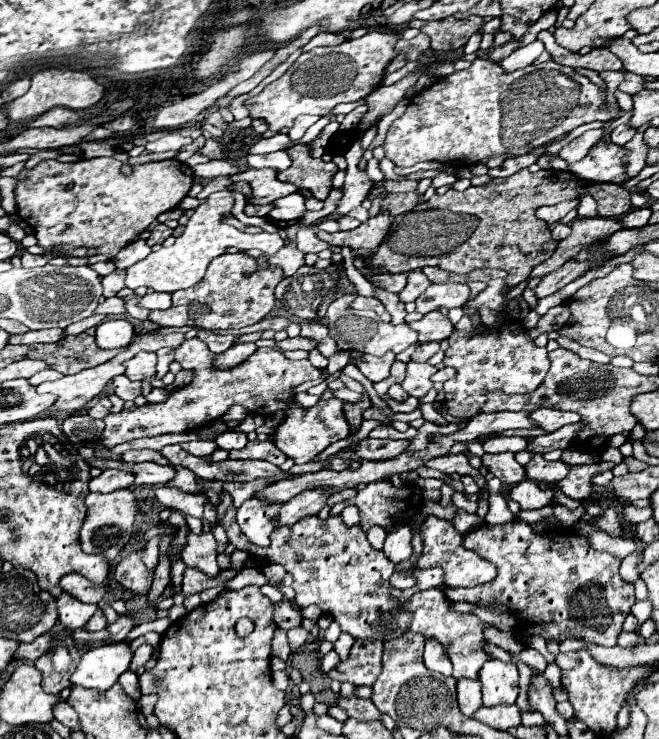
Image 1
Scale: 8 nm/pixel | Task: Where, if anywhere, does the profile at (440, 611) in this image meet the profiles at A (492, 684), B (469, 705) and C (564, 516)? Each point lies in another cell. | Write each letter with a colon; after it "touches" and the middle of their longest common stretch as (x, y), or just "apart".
A: touches (481, 667)
B: touches (467, 678)
C: apart

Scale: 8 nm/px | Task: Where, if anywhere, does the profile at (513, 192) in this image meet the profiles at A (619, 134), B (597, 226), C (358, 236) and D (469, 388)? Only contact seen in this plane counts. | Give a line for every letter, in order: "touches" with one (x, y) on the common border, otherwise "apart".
A: apart
B: touches (546, 259)
C: touches (385, 236)
D: touches (506, 283)

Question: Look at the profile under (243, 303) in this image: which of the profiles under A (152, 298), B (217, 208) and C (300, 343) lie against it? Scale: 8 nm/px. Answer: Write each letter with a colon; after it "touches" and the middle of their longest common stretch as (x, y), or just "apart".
A: touches (167, 308)
B: touches (204, 274)
C: apart

